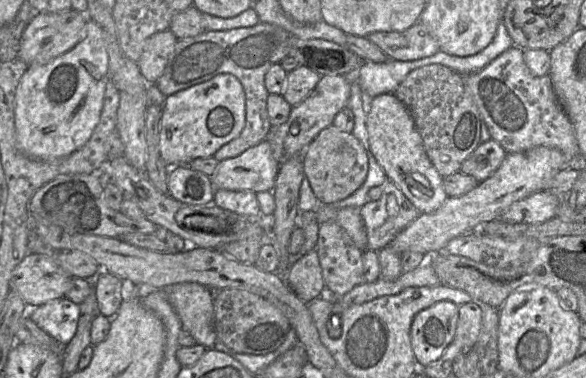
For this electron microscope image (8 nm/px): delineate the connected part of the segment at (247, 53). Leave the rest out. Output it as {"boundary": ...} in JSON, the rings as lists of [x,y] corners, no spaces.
{"boundary":[[[260,22],[252,27],[205,31],[195,37],[177,40],[172,57],[154,84],[165,97],[222,73],[234,75],[243,86],[246,96],[245,126],[237,138],[215,152],[214,158],[218,162],[234,158],[266,139],[272,124],[267,110],[269,92],[265,86],[265,75],[273,64],[280,63],[289,55],[290,36],[287,30],[276,24]]]}

